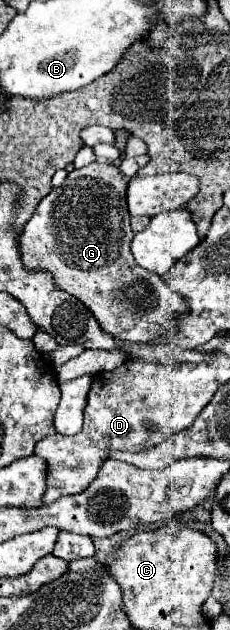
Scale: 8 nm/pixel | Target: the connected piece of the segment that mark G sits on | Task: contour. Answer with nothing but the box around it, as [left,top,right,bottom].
[20,161,188,343]

